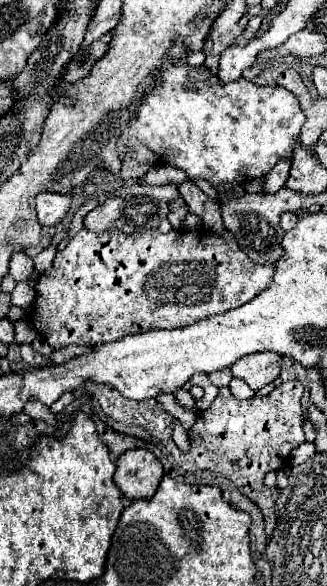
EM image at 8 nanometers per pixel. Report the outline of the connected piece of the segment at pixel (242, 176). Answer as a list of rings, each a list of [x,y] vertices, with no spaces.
[[[168,61],[160,73],[160,85],[142,101],[130,127],[118,139],[118,153],[124,155],[128,143],[142,143],[154,151],[160,163],[184,169],[190,179],[206,179],[212,187],[230,181],[242,185],[250,179],[268,175],[270,169],[284,157],[292,157],[294,141],[304,125],[304,113],[298,99],[282,87],[258,87],[240,77],[234,83],[220,83],[208,69],[194,69],[186,61]]]

